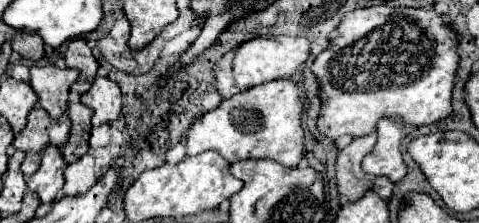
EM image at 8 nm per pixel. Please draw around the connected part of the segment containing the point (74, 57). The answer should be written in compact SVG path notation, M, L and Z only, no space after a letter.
M76 38L76 40L72 40L68 44L68 50L66 50L66 66L68 68L76 68L82 74L74 82L74 86L70 90L72 92L78 92L78 94L84 94L86 90L90 90L92 80L94 80L96 70L98 70L98 62L96 62L90 46L86 44L86 40Z

